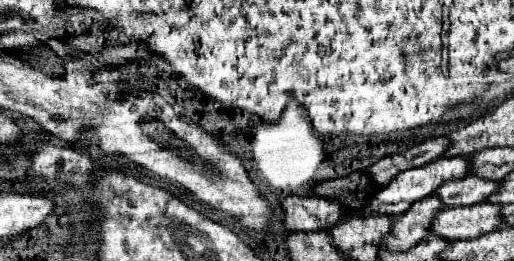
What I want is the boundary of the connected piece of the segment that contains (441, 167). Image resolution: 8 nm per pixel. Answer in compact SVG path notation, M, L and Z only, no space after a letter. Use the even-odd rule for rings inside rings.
M453 156L453 158L437 158L421 168L415 170L405 170L399 176L395 176L391 180L389 186L383 186L375 198L367 204L367 208L363 210L363 214L399 214L405 212L415 200L423 200L423 196L431 196L431 192L435 192L435 188L439 188L439 184L447 182L447 180L461 180L463 176L467 176L467 164L463 164L461 156Z

